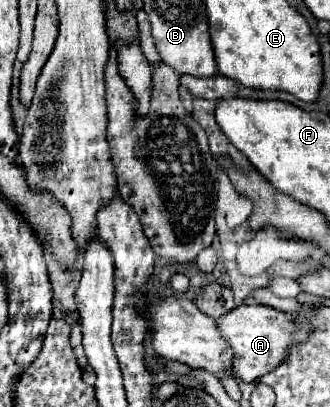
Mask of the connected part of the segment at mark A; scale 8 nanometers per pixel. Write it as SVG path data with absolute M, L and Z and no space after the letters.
M239 305L229 315L225 315L225 319L219 319L217 325L219 331L223 331L225 341L231 347L235 347L237 355L237 367L233 367L235 377L247 383L257 383L263 375L277 369L289 355L289 349L293 345L305 343L313 333L311 325L303 325L293 315L277 311L267 305Z

